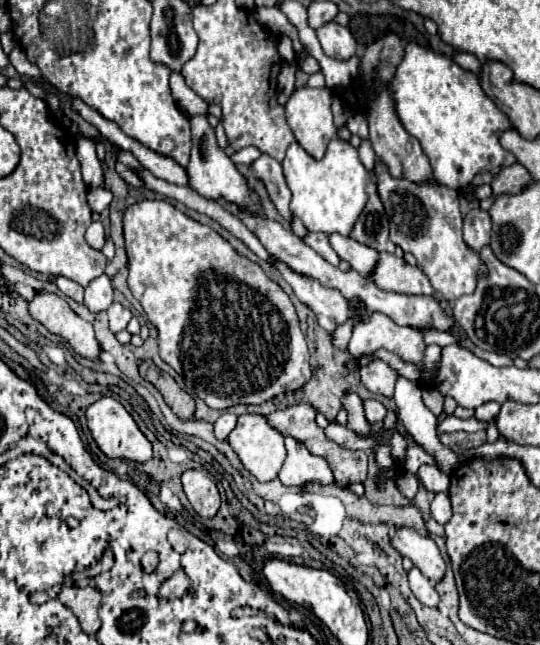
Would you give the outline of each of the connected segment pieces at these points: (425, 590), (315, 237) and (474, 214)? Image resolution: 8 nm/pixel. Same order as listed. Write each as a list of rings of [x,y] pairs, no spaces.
[[[412,568],[412,570],[408,572],[408,580],[410,580],[412,594],[414,594],[424,606],[438,608],[438,604],[440,604],[440,594],[436,592],[432,580],[428,580],[418,568]]]
[[[306,232],[306,236],[304,236],[302,240],[304,240],[312,250],[316,250],[326,262],[338,266],[340,258],[338,258],[336,252],[330,248],[330,244],[328,244],[328,236],[326,236],[326,234],[322,234],[322,232]]]
[[[474,208],[468,212],[468,216],[464,218],[464,242],[478,252],[482,246],[486,246],[490,242],[490,232],[492,232],[492,222],[488,212]]]

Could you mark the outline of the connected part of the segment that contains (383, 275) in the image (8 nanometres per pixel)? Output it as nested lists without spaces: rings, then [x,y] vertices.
[[[380,252],[376,266],[368,274],[368,280],[388,292],[436,296],[428,276],[418,266],[410,266],[404,258],[388,252]]]

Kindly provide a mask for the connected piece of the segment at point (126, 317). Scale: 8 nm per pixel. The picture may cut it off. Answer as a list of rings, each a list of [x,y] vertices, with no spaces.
[[[118,302],[110,304],[110,308],[108,308],[106,312],[108,312],[108,316],[110,316],[110,328],[112,328],[112,332],[120,332],[120,330],[124,330],[124,328],[128,326],[130,318],[132,318],[130,310],[124,308],[124,306],[118,304]]]

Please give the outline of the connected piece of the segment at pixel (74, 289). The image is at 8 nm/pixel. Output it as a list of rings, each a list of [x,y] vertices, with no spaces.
[[[58,276],[58,278],[56,278],[56,286],[58,286],[68,298],[74,298],[76,302],[82,302],[82,298],[84,298],[84,288],[82,288],[78,282],[74,282],[74,280],[70,280],[70,278],[64,278],[64,276]]]

